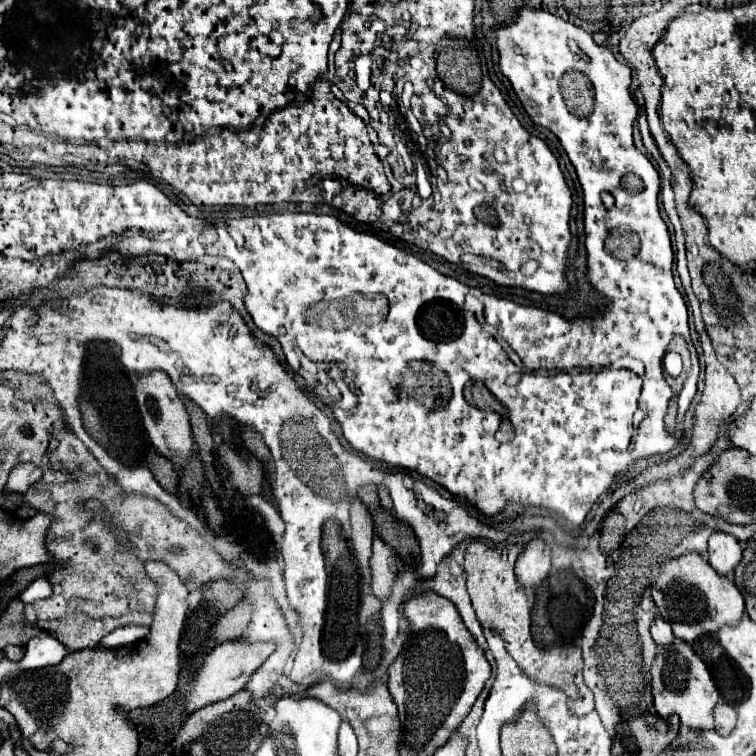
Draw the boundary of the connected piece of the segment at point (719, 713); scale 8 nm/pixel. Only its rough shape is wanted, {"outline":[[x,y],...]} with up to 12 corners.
{"outline":[[717,704],[713,718],[721,736],[735,728],[737,712]]}

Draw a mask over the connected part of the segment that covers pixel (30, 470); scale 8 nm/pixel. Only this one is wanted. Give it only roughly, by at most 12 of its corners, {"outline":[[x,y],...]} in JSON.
{"outline":[[19,464],[9,474],[9,492],[27,492],[43,472],[35,464]]}

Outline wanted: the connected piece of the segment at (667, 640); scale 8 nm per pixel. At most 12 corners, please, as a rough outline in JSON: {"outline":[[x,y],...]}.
{"outline":[[661,616],[651,622],[657,646],[673,642],[671,626]]}

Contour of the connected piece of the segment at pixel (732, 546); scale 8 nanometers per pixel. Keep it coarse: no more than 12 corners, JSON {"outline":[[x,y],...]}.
{"outline":[[727,532],[711,534],[709,564],[733,578],[741,544]]}

